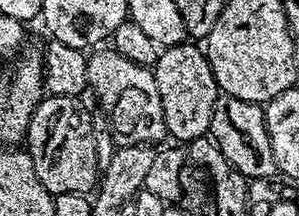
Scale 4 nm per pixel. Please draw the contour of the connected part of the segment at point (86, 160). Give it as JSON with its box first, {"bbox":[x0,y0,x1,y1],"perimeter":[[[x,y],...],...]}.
{"bbox":[27,94,99,194],"perimeter":[[[54,94],[42,97],[31,116],[27,149],[35,164],[35,176],[39,176],[43,188],[47,188],[49,194],[89,194],[99,181],[91,110],[77,98]]]}

